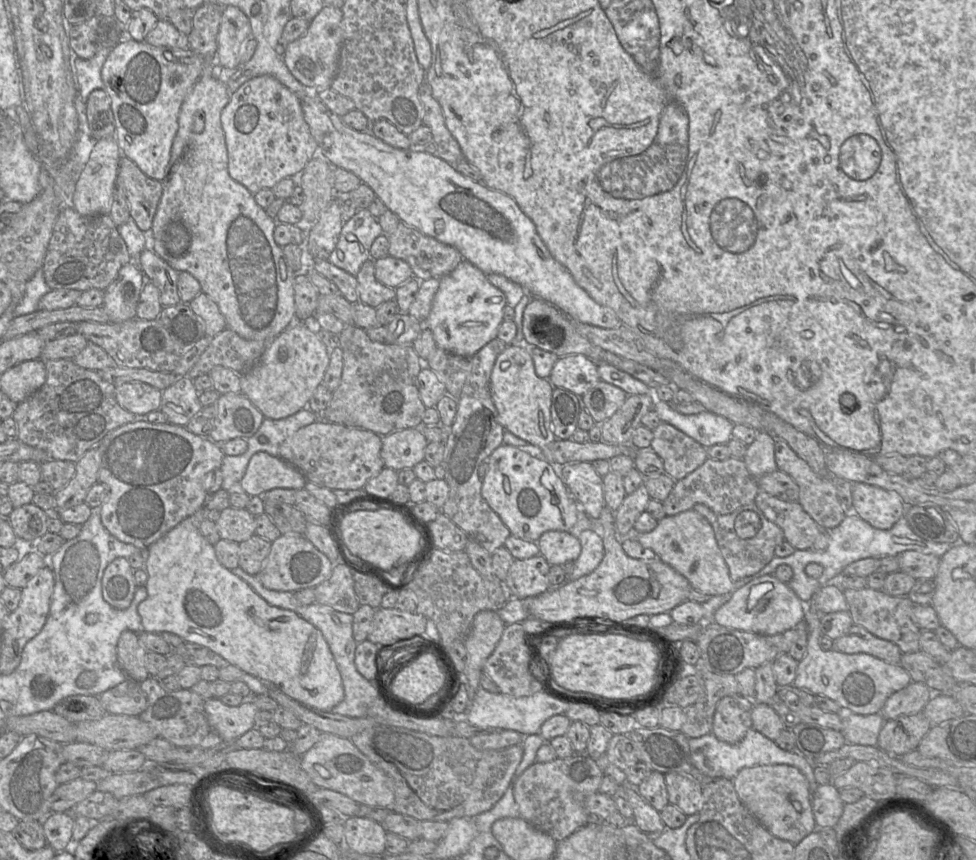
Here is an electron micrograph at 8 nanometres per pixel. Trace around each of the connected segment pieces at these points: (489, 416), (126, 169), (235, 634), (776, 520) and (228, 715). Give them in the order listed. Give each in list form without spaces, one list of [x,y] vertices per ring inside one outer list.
[[[496,337],[470,358],[471,371],[457,401],[457,413],[454,422],[447,429],[444,459],[440,464],[445,470],[444,480],[449,486],[449,496],[442,506],[441,512],[455,523],[469,539],[477,541],[491,555],[497,548],[504,545],[505,540],[511,533],[498,514],[483,498],[481,494],[482,480],[479,478],[478,469],[482,461],[487,459],[496,448],[503,444],[504,428],[497,421],[497,410],[490,394],[490,378],[498,355],[507,346],[507,344]]]
[[[121,157],[116,187],[126,196],[130,216],[143,232],[152,228],[163,193],[162,182],[148,177],[131,159]]]
[[[204,507],[182,520],[178,525],[148,547],[148,556],[144,565],[144,569],[147,572],[147,582],[145,585],[147,597],[138,605],[137,609],[141,618],[143,630],[152,633],[170,632],[178,635],[185,642],[205,646],[219,654],[228,663],[239,667],[245,673],[251,674],[267,684],[275,685],[292,699],[317,710],[332,711],[332,709],[344,699],[344,688],[338,667],[322,633],[295,612],[278,608],[267,603],[244,580],[221,565],[216,557],[214,545],[209,543],[200,532],[199,526],[202,520],[204,520]]]
[[[759,491],[755,504],[769,521],[783,530],[785,540],[795,549],[811,549],[822,531],[798,501],[783,501],[764,491]]]
[[[212,697],[204,701],[204,711],[210,727],[222,741],[236,741],[255,727],[255,715],[258,710],[252,701],[228,706],[219,698]]]

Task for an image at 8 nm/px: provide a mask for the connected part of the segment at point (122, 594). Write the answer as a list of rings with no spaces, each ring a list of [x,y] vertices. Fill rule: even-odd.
[[[116,558],[106,568],[102,577],[102,596],[112,607],[127,609],[134,597],[136,585],[134,570],[127,558]]]

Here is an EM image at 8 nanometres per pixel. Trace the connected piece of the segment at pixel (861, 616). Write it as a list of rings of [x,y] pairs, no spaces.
[[[869,587],[844,589],[844,595],[854,624],[864,627],[878,638],[893,642],[902,654],[920,651],[919,638],[922,630],[911,619],[915,604],[908,596],[891,596]]]

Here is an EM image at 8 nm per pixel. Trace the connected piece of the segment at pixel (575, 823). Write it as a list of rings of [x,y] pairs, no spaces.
[[[574,753],[570,757],[557,757],[544,763],[535,761],[514,785],[513,794],[520,817],[559,842],[591,820],[584,800],[586,796],[599,791],[603,776],[596,761],[587,753]]]

